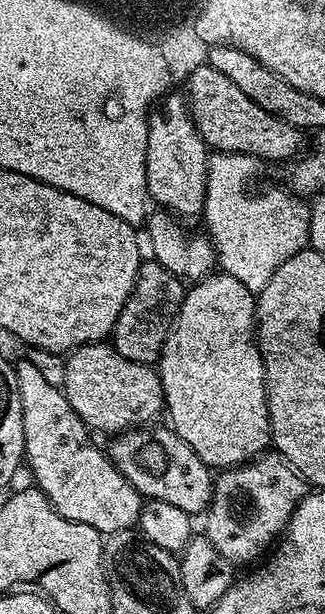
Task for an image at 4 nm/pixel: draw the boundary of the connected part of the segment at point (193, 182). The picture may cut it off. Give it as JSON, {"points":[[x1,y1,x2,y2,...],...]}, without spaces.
{"points":[[167,94,151,109,147,119,149,142,145,150,147,194,162,211,176,217,198,217,205,206,209,149,191,117,186,95]]}

